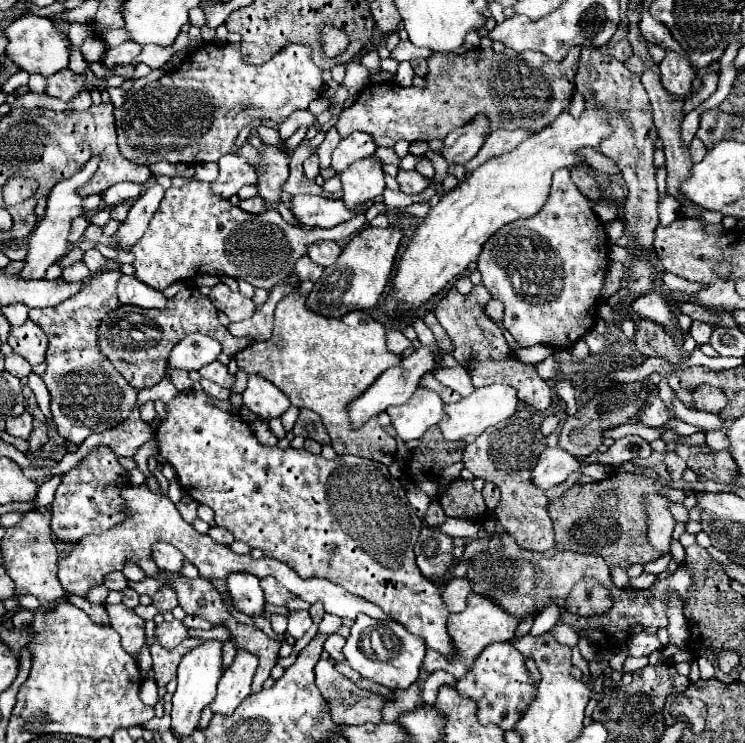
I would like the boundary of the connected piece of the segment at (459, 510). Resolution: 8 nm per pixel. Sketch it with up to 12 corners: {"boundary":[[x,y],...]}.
{"boundary":[[462,478],[440,504],[450,518],[476,522],[486,516],[482,494]]}

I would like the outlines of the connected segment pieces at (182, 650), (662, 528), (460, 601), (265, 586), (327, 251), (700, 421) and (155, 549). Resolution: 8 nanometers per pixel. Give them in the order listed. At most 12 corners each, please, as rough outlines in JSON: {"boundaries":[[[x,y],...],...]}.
{"boundaries":[[[186,638],[176,650],[150,648],[154,680],[166,686],[176,678],[180,658],[202,640]],[[662,494],[646,496],[648,542],[670,554],[676,520]],[[452,578],[442,590],[448,612],[462,612],[468,580]],[[262,578],[260,586],[270,604],[284,606],[292,594],[274,578]],[[324,240],[312,244],[308,256],[314,264],[326,268],[336,262],[340,248]],[[673,398],[677,419],[696,427],[720,430],[724,421],[716,414],[690,410]],[[168,542],[152,546],[152,560],[164,572],[180,572],[184,554]]]}

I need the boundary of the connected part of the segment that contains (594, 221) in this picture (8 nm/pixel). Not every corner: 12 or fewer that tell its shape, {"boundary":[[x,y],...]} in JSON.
{"boundary":[[568,170],[480,254],[518,346],[592,330],[608,236]]}

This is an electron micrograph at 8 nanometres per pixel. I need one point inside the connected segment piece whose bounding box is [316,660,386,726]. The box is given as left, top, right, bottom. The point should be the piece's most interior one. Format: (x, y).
(349, 705)

